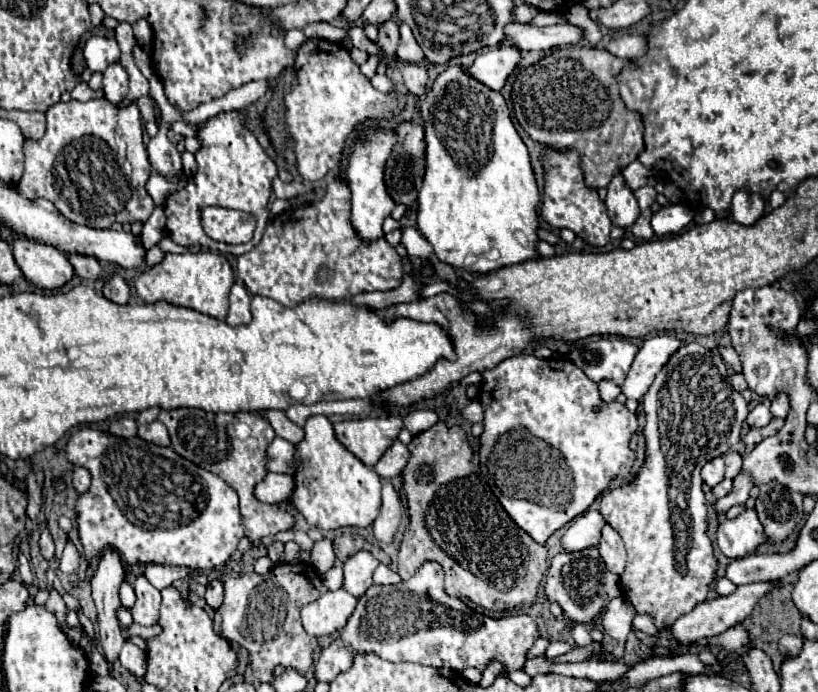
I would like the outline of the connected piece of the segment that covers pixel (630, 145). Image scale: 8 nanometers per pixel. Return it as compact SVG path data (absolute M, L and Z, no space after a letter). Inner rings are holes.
M566 46L558 52L542 58L536 64L520 70L512 84L512 108L520 126L528 132L528 136L544 148L550 150L578 150L584 182L590 190L600 190L610 184L614 174L622 172L626 164L634 162L644 148L644 126L638 114L626 110L618 86L616 74L624 68L626 60L620 60L606 52L604 48L584 48L584 46Z

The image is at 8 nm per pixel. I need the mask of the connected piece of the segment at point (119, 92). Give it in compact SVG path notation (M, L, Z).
M116 62L114 66L108 66L104 70L104 94L106 100L110 100L112 104L118 104L128 90L128 74L124 70L124 66L120 62Z

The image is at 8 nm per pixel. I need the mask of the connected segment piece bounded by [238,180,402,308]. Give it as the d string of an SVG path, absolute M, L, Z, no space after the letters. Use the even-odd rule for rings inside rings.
M334 180L330 182L322 202L302 208L288 208L270 220L260 244L252 252L238 258L238 278L244 282L250 294L260 294L286 308L294 308L312 298L344 300L360 292L394 290L402 284L402 258L392 246L386 244L384 238L374 244L362 244L350 224L350 188L342 180Z

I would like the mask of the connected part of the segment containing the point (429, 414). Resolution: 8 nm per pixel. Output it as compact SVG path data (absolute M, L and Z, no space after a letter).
M414 410L414 412L410 412L408 416L404 416L404 426L416 436L416 434L420 434L420 432L424 432L424 430L428 430L430 426L434 426L434 424L438 424L440 422L440 418L438 418L438 414L436 412L432 412L432 410Z

